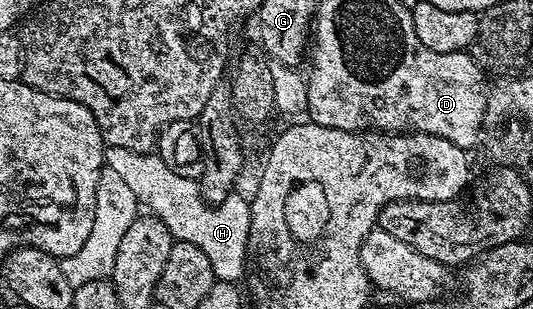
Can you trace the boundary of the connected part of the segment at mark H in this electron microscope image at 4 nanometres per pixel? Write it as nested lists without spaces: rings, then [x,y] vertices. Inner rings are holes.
[[[112,146],[104,152],[106,168],[120,174],[120,178],[136,194],[139,205],[146,204],[151,213],[168,226],[175,240],[192,242],[200,246],[212,262],[215,281],[224,284],[238,284],[248,268],[248,249],[250,248],[250,200],[247,197],[232,194],[224,202],[212,205],[202,197],[202,186],[198,180],[184,178],[168,166],[157,154],[124,150],[124,146]]]

